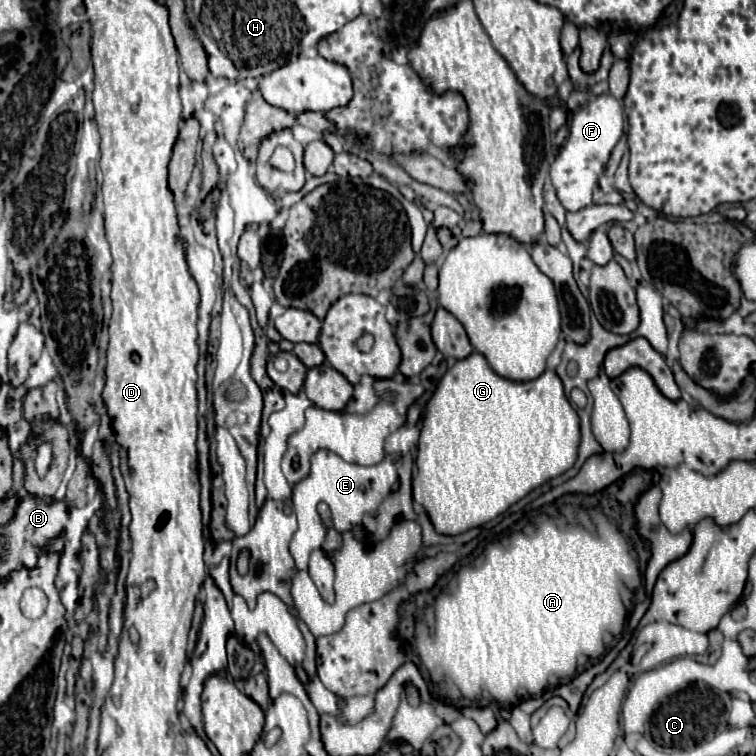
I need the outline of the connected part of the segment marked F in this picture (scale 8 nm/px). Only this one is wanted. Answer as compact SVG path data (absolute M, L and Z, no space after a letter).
M590 95L590 99L572 113L568 129L570 133L564 145L558 149L554 163L550 165L550 177L562 207L566 211L578 211L592 205L592 195L598 187L598 179L604 175L610 153L624 133L622 103L612 95Z

